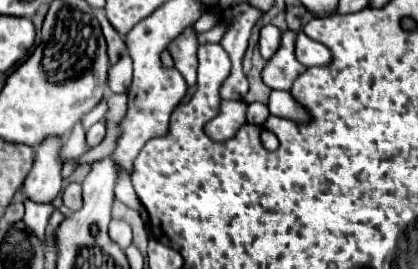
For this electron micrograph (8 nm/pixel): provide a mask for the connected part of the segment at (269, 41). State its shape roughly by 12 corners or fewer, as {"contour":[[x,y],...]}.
{"contour":[[265,25],[259,35],[259,53],[271,59],[277,51],[281,31]]}

